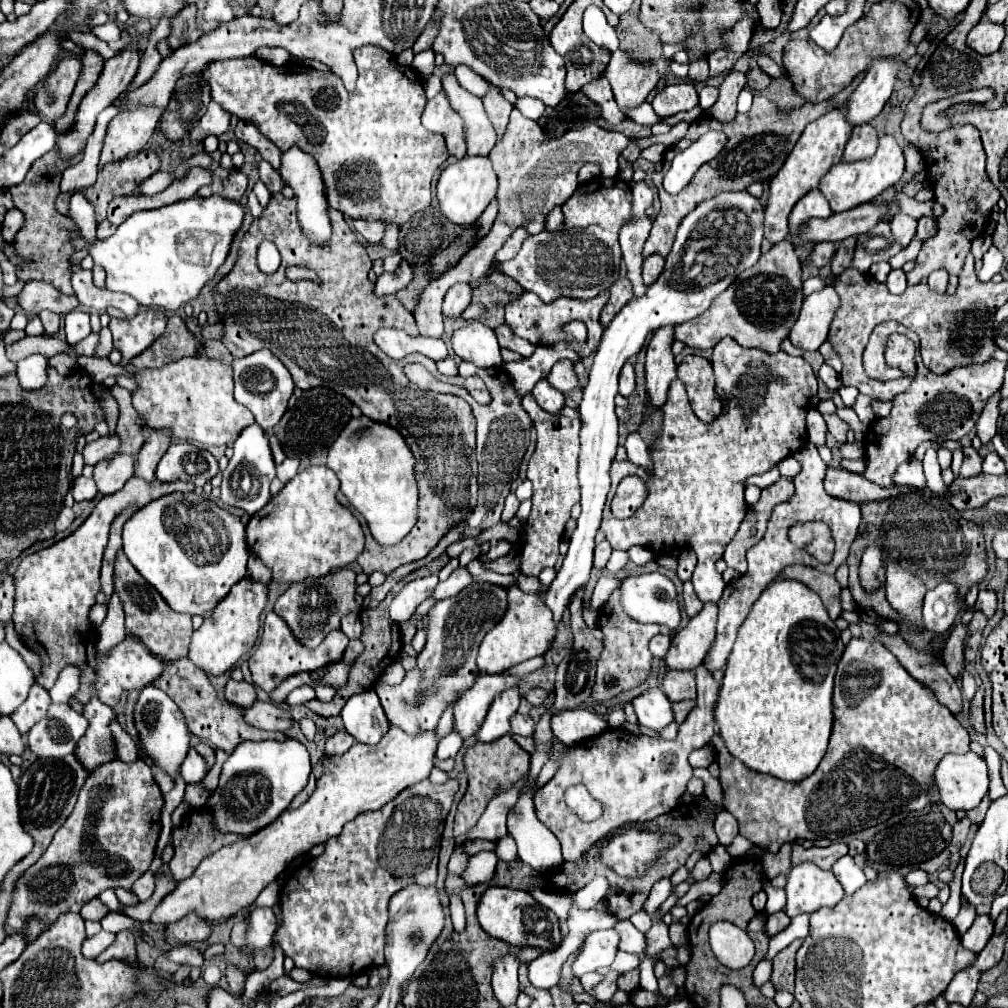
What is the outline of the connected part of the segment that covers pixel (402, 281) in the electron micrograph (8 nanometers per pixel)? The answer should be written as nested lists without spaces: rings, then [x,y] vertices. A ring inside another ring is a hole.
[[[402,260],[400,268],[396,272],[384,272],[382,276],[378,276],[376,280],[376,294],[378,296],[386,296],[386,294],[396,294],[398,290],[406,288],[410,282],[412,282],[414,274],[412,274],[412,268],[406,260]]]

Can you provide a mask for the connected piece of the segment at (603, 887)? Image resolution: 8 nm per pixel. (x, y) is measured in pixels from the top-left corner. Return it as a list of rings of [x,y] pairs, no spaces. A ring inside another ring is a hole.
[[[594,878],[588,886],[584,886],[580,892],[576,892],[574,902],[576,906],[580,906],[580,910],[590,910],[596,906],[596,902],[600,902],[604,898],[604,894],[608,892],[608,882],[604,878]]]

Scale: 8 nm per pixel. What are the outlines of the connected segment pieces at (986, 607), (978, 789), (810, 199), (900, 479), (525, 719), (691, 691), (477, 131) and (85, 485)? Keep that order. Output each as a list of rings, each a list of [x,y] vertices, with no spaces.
[[[980,590],[978,602],[976,602],[976,610],[984,612],[988,618],[992,618],[994,612],[996,612],[996,594],[990,592],[990,590]]]
[[[946,754],[934,772],[940,802],[950,810],[972,810],[988,792],[986,762],[974,754]]]
[[[812,190],[806,194],[806,198],[798,200],[794,210],[790,212],[790,232],[802,228],[810,218],[828,218],[828,216],[832,216],[832,210],[826,204],[826,198],[820,194],[820,190]]]
[[[910,458],[902,462],[896,472],[894,472],[894,484],[898,486],[914,486],[914,488],[924,488],[924,472],[922,472],[922,462],[916,458]]]
[[[514,714],[510,718],[510,726],[512,726],[512,734],[520,734],[520,736],[532,736],[532,730],[534,730],[534,722],[530,716],[524,716],[524,714]]]
[[[690,670],[686,672],[666,672],[660,684],[660,690],[670,702],[694,700],[696,698],[696,680]]]
[[[454,74],[442,76],[442,90],[450,100],[450,106],[464,118],[466,122],[466,142],[468,156],[488,156],[496,142],[494,128],[482,108],[482,100],[468,90],[464,90]]]
[[[80,476],[80,478],[76,478],[72,482],[72,490],[70,492],[72,492],[72,496],[74,496],[76,502],[82,502],[82,500],[92,500],[98,490],[96,490],[96,484],[94,484],[92,478]]]

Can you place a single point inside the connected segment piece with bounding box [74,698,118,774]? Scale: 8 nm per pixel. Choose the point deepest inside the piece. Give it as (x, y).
(96, 746)

